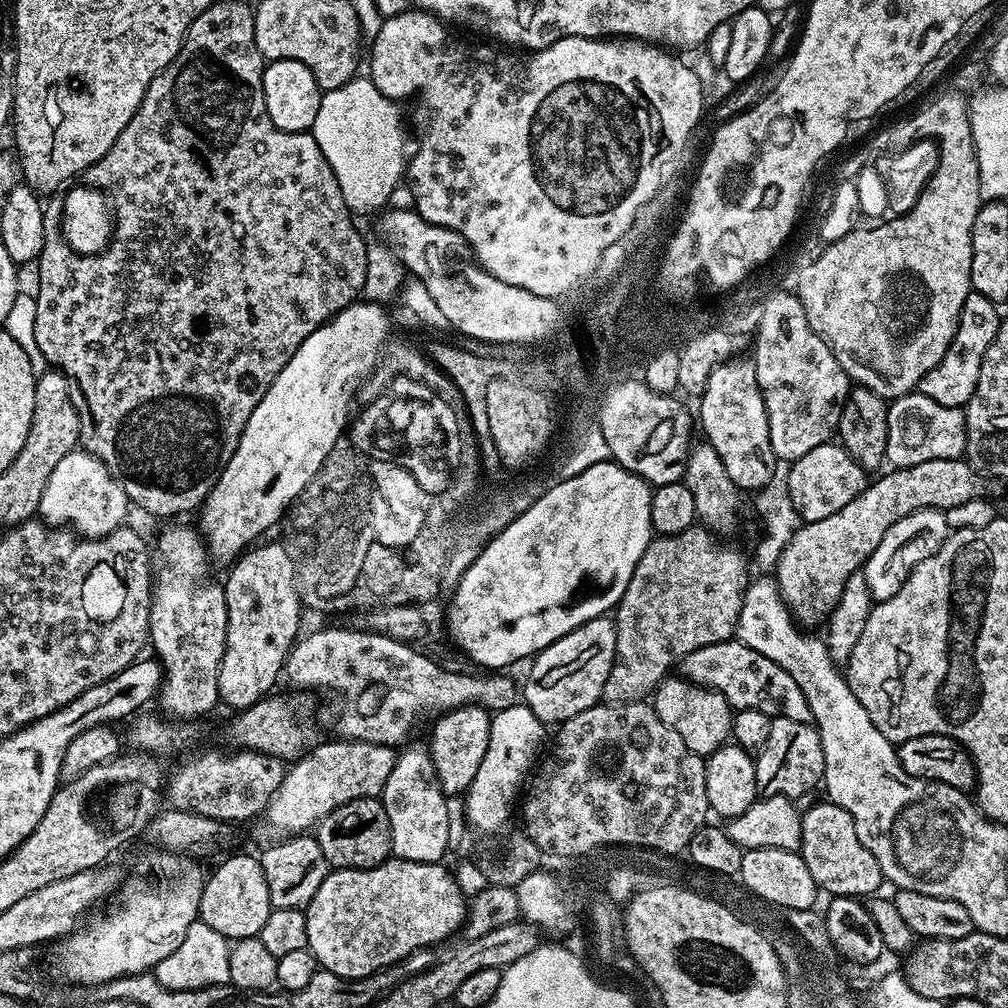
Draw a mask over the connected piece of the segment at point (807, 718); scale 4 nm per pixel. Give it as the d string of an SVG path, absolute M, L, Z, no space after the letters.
M735 638L694 650L684 657L683 668L683 679L700 684L703 688L714 689L722 694L722 698L726 698L733 709L762 710L762 714L773 718L781 716L794 722L812 724L812 711L806 702L806 694L798 690L798 682L794 682L794 678L790 678L790 674L786 674L778 662L770 662L770 658L758 654L758 650L750 650L750 646Z

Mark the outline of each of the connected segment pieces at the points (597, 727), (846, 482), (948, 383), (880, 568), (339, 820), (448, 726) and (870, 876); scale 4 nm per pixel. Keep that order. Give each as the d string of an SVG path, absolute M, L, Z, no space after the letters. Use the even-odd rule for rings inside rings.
M601 702L593 708L582 710L582 714L574 714L574 718L564 721L555 729L556 741L548 752L544 761L539 761L530 783L527 785L528 797L524 800L524 828L526 836L534 841L540 852L549 852L552 856L568 856L575 858L580 852L586 856L594 853L595 848L604 848L607 844L628 844L637 848L650 848L653 852L661 854L683 853L688 847L690 838L699 828L704 827L710 816L708 799L706 798L706 760L705 757L694 754L670 726L666 726L656 713L655 707L648 702L637 702L634 704L609 704Z
M836 442L814 446L810 454L802 454L802 458L791 461L790 465L790 499L801 521L804 522L830 518L830 514L838 514L838 510L842 510L846 502L858 498L858 494L866 486L866 469Z
M974 291L968 293L951 346L946 350L942 362L938 362L938 366L934 366L934 370L922 378L918 391L923 396L951 408L964 408L968 405L978 386L978 374L982 374L982 358L986 358L986 350L990 350L990 342L994 342L1000 329L1000 311L990 298Z
M923 508L914 514L906 514L906 518L894 522L894 526L886 530L882 542L878 542L878 550L870 554L870 558L864 563L862 569L873 601L879 602L898 594L906 578L910 578L912 567L933 556L944 544L949 531L950 527L945 513L938 508Z
M363 796L338 806L329 816L317 823L314 835L322 854L326 854L329 869L373 868L393 855L391 822L380 798Z
M470 704L444 713L435 722L437 724L432 728L430 751L434 770L437 772L437 782L446 797L459 797L474 782L483 755L486 754L492 716L487 709Z
M831 802L816 804L813 808L804 808L800 821L802 822L802 838L798 849L801 858L806 862L806 870L810 870L810 875L814 878L817 889L824 888L833 897L854 896L857 898L868 898L880 888L880 884L885 883L882 870L862 846L858 839L858 830L854 830L854 818L842 806Z

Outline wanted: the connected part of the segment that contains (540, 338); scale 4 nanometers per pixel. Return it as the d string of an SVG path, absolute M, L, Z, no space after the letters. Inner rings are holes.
M396 208L388 212L380 220L380 232L383 243L387 245L393 256L405 269L412 271L415 279L425 284L442 313L449 319L452 330L458 330L472 340L481 340L484 344L544 344L560 328L560 308L550 296L530 294L530 290L522 290L522 286L510 286L510 282L502 282L502 278L494 278L475 259L467 258L470 249L454 230L443 228L437 224L426 222L414 210L408 212L404 208Z

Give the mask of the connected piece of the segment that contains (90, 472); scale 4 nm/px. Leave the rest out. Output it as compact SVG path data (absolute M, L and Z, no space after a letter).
M77 450L62 458L54 474L50 474L50 482L46 482L46 490L42 493L38 516L51 527L67 526L81 537L95 538L110 534L129 519L130 501L124 493L124 485L101 460Z

